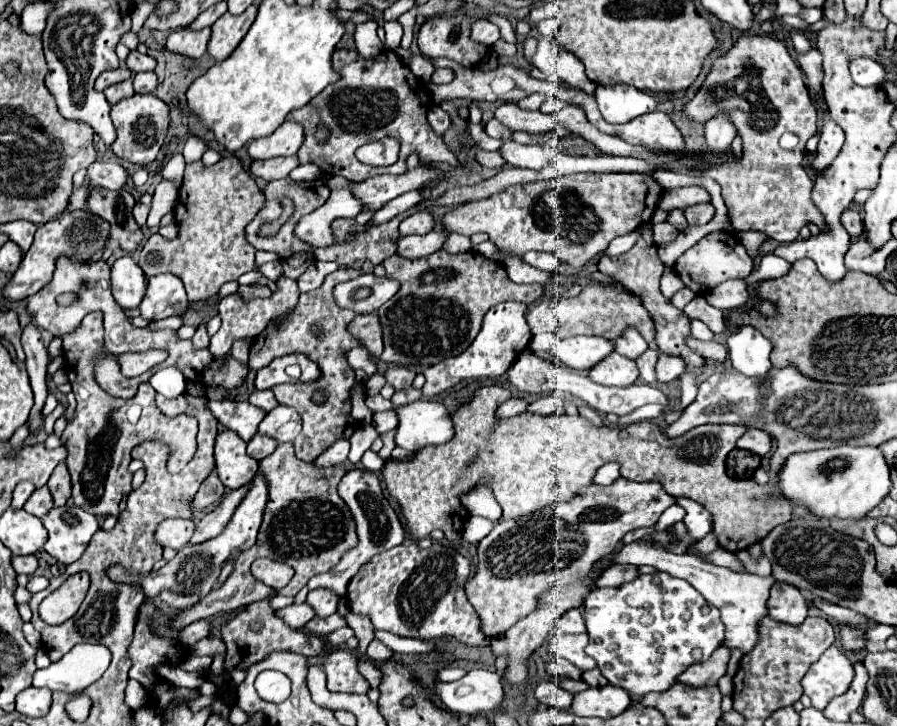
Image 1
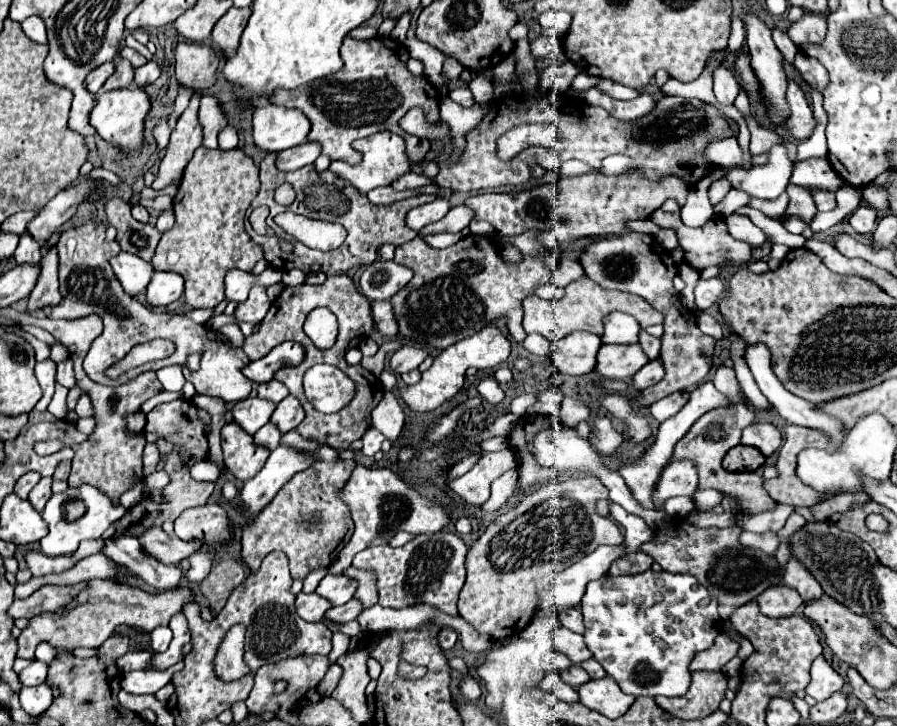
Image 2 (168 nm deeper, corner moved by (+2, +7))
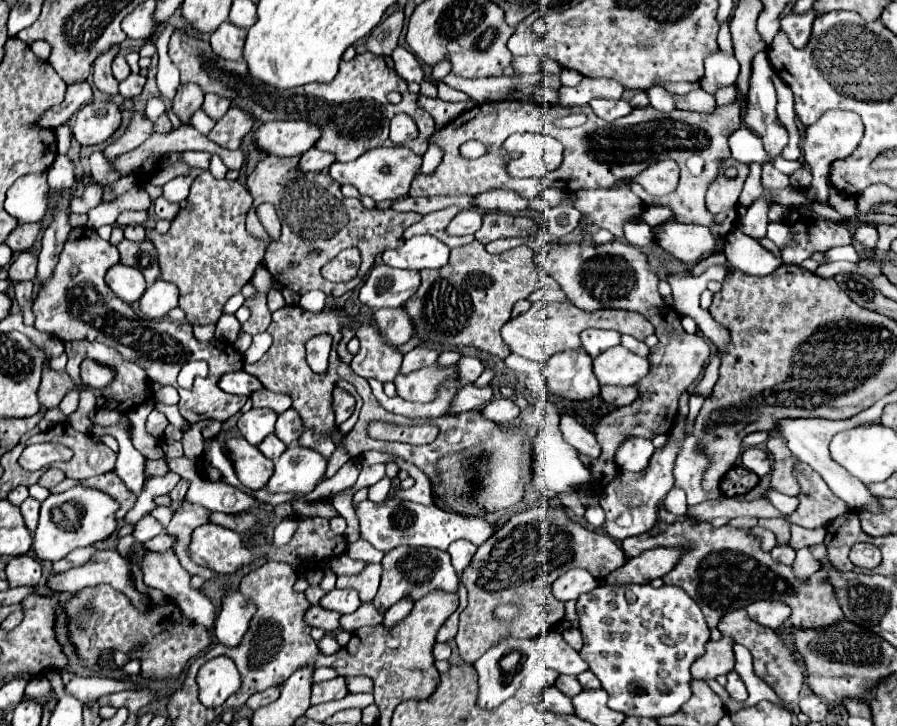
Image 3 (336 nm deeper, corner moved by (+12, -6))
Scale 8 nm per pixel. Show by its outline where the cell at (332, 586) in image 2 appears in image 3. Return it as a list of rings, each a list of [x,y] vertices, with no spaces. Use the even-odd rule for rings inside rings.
[[[335,588],[319,600],[319,606],[323,606],[325,610],[335,610],[339,614],[351,614],[361,606],[361,600],[357,592],[351,588],[345,588],[345,590]]]

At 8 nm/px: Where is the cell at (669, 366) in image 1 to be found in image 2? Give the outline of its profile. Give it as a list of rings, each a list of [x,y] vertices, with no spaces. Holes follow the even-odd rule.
[[[655,359],[655,361],[649,361],[645,367],[639,369],[639,373],[635,373],[635,377],[633,377],[633,387],[635,387],[637,391],[643,391],[643,389],[659,383],[659,381],[663,379],[663,375],[665,375],[663,365],[661,365],[657,359]]]

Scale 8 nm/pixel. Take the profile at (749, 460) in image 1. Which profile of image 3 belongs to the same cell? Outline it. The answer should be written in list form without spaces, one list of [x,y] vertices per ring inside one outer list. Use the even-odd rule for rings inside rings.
[[[733,466],[721,480],[719,488],[725,496],[739,496],[749,492],[759,482],[759,476],[743,466]]]

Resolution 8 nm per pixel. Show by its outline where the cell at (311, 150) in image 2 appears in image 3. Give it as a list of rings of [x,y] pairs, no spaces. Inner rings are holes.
[[[311,148],[311,150],[307,150],[307,152],[301,156],[301,160],[299,160],[297,166],[301,168],[301,172],[321,172],[321,170],[329,168],[329,166],[333,164],[333,160],[335,160],[333,154],[321,152],[321,150],[317,150],[317,148]]]

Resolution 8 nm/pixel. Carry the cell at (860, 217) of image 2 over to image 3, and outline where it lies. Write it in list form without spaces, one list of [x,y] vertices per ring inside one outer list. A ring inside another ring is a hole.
[[[861,224],[861,226],[855,228],[855,232],[853,232],[853,240],[865,244],[867,248],[875,248],[875,242],[877,242],[877,230],[875,230],[875,226]]]

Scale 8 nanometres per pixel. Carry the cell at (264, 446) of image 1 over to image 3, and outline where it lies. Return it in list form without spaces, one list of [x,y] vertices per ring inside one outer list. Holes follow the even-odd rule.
[[[269,434],[257,448],[263,452],[263,456],[267,456],[267,458],[271,458],[271,460],[277,460],[277,458],[285,452],[287,446],[285,446],[275,434]]]

